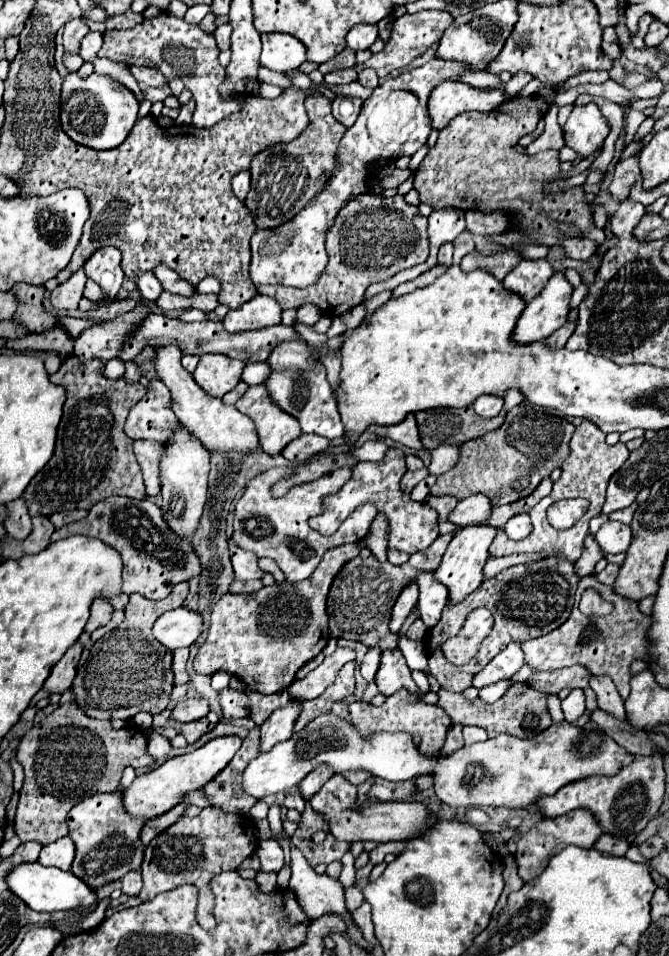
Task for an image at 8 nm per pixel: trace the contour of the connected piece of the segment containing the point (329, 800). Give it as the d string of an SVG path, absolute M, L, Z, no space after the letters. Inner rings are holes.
M333 775L321 791L311 799L311 807L315 813L323 815L329 823L329 833L341 841L407 841L425 833L423 825L429 817L429 809L423 803L369 803L365 807L357 805L357 787L351 785L345 777Z

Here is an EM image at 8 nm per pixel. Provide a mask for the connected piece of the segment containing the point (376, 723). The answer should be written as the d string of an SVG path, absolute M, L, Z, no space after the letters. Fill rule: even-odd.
M401 689L401 691L393 693L391 697L387 697L387 701L381 707L373 707L369 703L355 701L355 703L349 705L349 715L351 715L351 723L363 735L377 733L377 731L391 731L391 733L395 733L395 731L409 731L411 735L419 735L421 737L419 751L423 755L429 755L429 757L437 757L439 755L439 749L443 747L447 729L451 725L449 715L441 707L427 705L421 697L417 697L417 695L413 695L413 693L405 691L405 689Z

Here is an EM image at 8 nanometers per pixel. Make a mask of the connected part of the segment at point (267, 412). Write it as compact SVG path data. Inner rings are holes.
M265 385L249 387L235 407L253 419L259 445L267 455L279 455L287 443L301 435L301 427L295 417L287 415L269 401Z

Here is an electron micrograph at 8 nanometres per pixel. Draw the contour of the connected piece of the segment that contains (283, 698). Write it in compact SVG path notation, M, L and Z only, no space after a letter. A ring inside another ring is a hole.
M247 689L246 693L251 702L250 718L257 726L264 723L274 710L285 706L290 700L287 690L272 695L264 695Z

